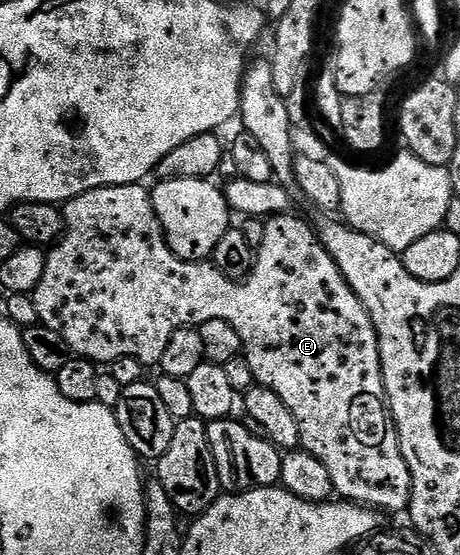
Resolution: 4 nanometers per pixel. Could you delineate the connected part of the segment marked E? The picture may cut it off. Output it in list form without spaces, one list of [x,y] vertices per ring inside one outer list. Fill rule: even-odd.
[[[136,184],[93,188],[81,196],[70,198],[68,202],[62,203],[63,237],[46,251],[45,272],[42,273],[41,284],[37,284],[33,295],[40,323],[53,328],[53,332],[60,334],[67,341],[67,349],[71,351],[72,355],[88,358],[89,361],[96,364],[109,364],[118,358],[135,358],[147,368],[159,363],[165,352],[165,344],[169,344],[173,332],[184,328],[198,328],[209,320],[225,320],[233,324],[233,328],[237,328],[237,336],[241,336],[242,355],[248,360],[254,381],[258,385],[277,392],[277,396],[281,396],[281,401],[288,406],[289,412],[293,412],[293,420],[297,420],[302,449],[308,450],[313,456],[317,456],[317,460],[321,460],[321,464],[325,464],[325,468],[329,471],[329,480],[333,480],[335,485],[335,494],[340,499],[366,506],[376,512],[406,511],[411,505],[411,473],[405,464],[405,456],[401,456],[399,437],[387,409],[387,393],[383,387],[379,341],[373,328],[373,320],[365,304],[361,304],[361,300],[349,288],[345,276],[341,276],[329,252],[320,244],[318,233],[313,226],[302,222],[299,218],[294,218],[294,213],[291,212],[272,214],[263,222],[264,238],[257,247],[255,266],[246,278],[242,280],[232,280],[222,276],[199,278],[195,282],[195,294],[187,294],[189,263],[181,260],[167,247],[167,240],[163,236],[163,229],[155,215],[148,187],[145,187],[146,185]]]

